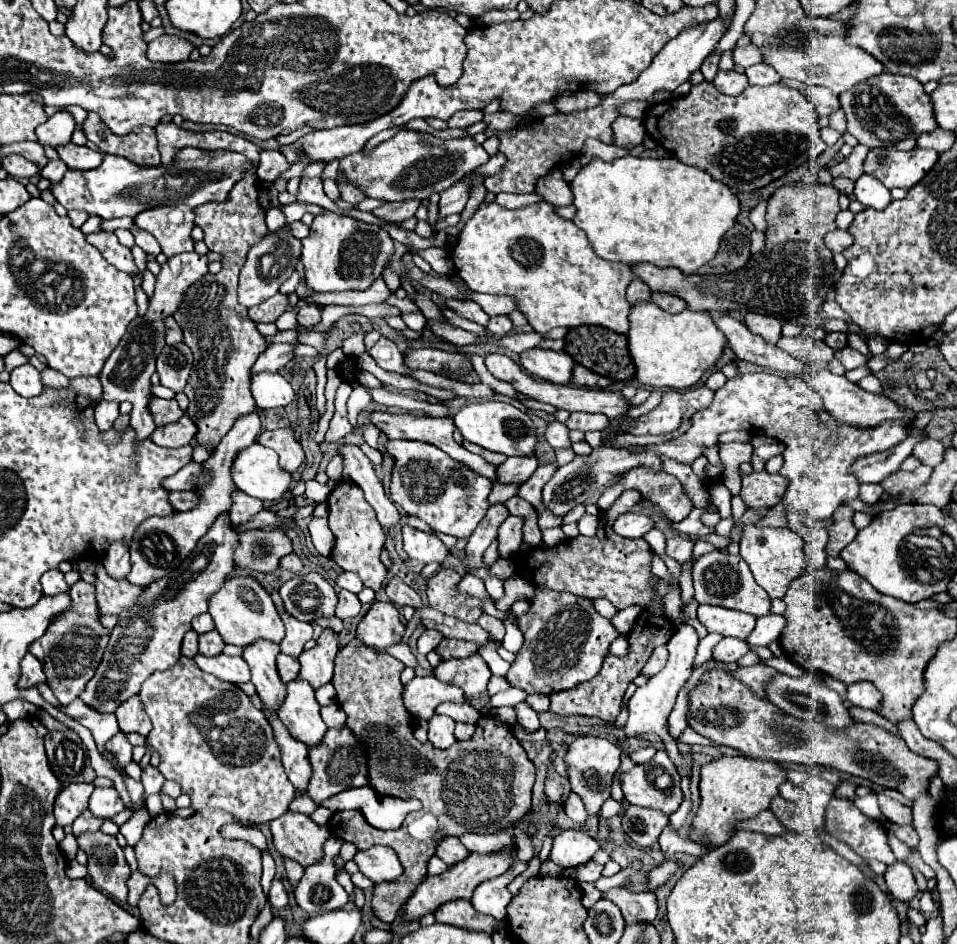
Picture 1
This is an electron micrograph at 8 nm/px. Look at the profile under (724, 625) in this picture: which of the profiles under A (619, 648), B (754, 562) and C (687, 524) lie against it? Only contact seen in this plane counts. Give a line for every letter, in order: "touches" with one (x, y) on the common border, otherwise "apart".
A: apart
B: apart
C: apart

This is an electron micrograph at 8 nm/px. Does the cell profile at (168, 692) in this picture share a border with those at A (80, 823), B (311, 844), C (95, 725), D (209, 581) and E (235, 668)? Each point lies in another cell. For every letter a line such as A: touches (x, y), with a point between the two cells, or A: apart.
A: apart
B: touches (279, 816)
C: apart
D: touches (157, 670)
E: touches (213, 674)

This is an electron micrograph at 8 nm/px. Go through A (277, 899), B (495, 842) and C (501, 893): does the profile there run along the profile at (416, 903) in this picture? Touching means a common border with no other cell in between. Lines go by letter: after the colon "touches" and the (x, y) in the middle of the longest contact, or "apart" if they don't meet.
A: apart
B: touches (491, 851)
C: touches (489, 879)

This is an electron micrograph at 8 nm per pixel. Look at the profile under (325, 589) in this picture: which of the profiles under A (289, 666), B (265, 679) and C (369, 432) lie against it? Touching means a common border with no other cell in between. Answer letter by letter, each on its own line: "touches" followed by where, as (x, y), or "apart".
A: apart
B: apart
C: apart

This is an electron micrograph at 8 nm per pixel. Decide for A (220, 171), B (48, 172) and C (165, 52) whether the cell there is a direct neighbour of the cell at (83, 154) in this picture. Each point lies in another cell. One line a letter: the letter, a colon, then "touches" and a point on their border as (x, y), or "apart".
A: touches (88, 169)
B: touches (64, 162)
C: apart

